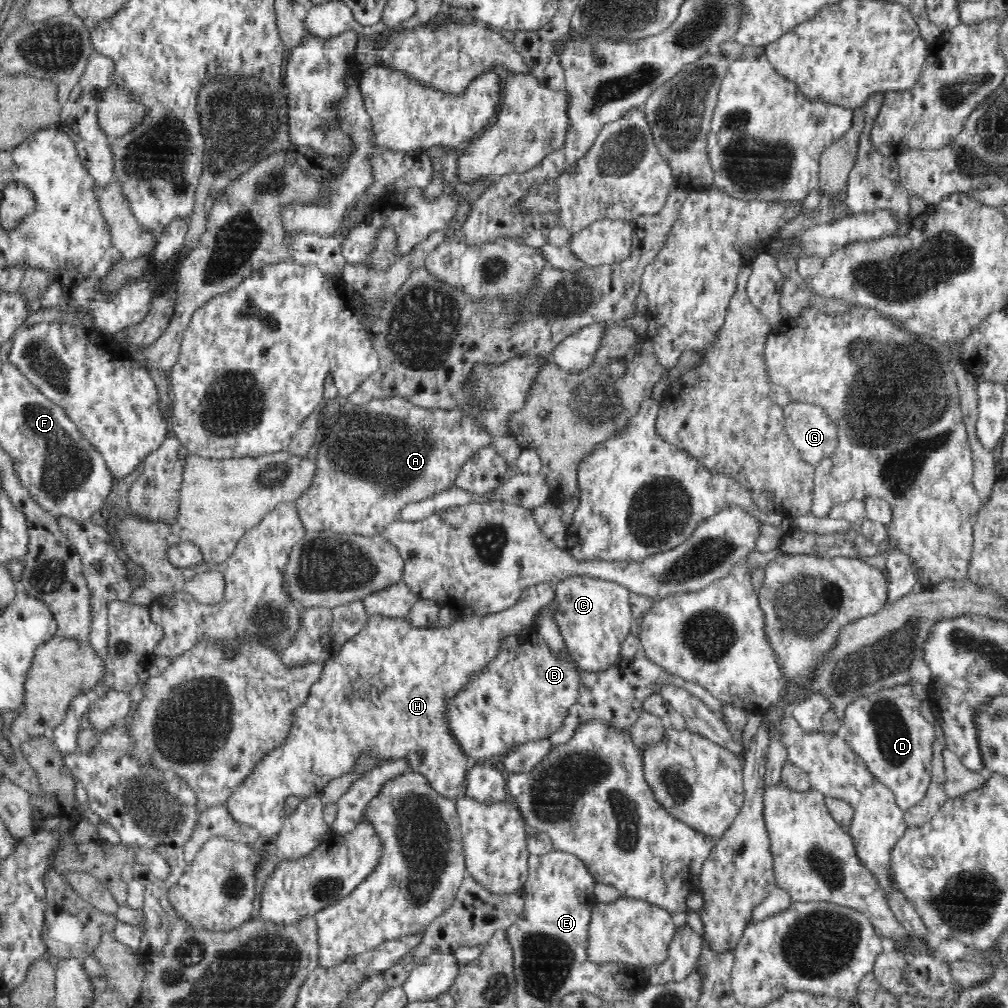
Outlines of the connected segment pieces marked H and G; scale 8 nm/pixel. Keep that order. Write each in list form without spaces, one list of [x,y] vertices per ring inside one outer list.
[[[555,582],[534,584],[524,590],[519,602],[504,613],[480,619],[466,616],[449,629],[436,624],[428,629],[412,628],[407,618],[368,618],[366,626],[325,662],[321,680],[310,691],[306,704],[296,710],[288,742],[264,756],[254,772],[232,791],[225,804],[232,821],[240,827],[256,829],[264,838],[279,834],[285,820],[285,798],[289,794],[300,795],[300,798],[320,794],[329,780],[348,772],[364,751],[378,755],[382,762],[408,757],[410,770],[422,773],[441,795],[452,800],[464,796],[465,774],[471,763],[461,754],[445,728],[443,710],[447,700],[468,684],[474,670],[482,670],[496,654],[500,637],[532,626],[540,610],[553,605],[554,596]]]
[[[790,401],[783,408],[785,429],[801,458],[819,465],[838,446],[838,427],[823,408],[800,401]]]

